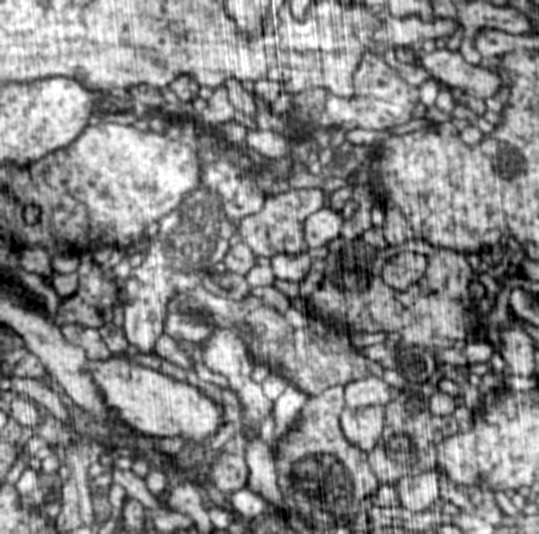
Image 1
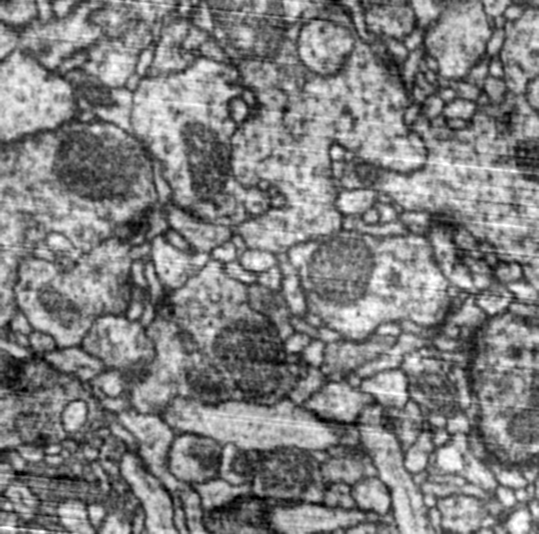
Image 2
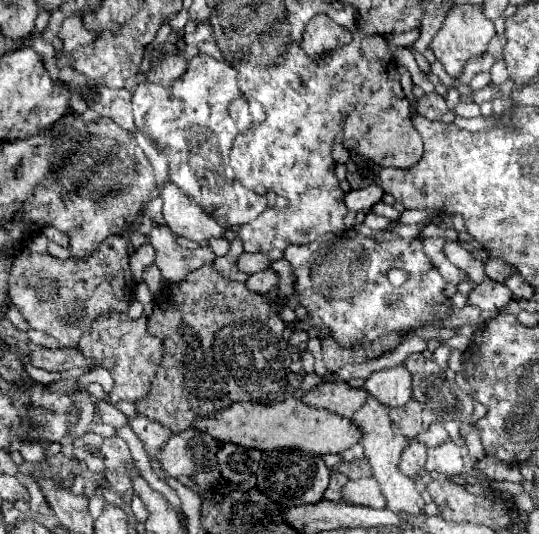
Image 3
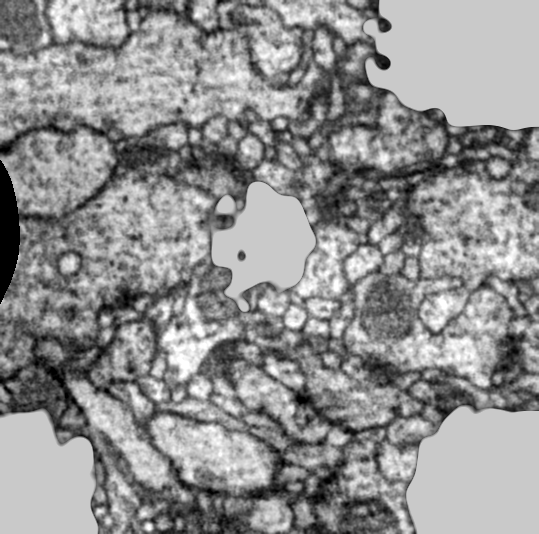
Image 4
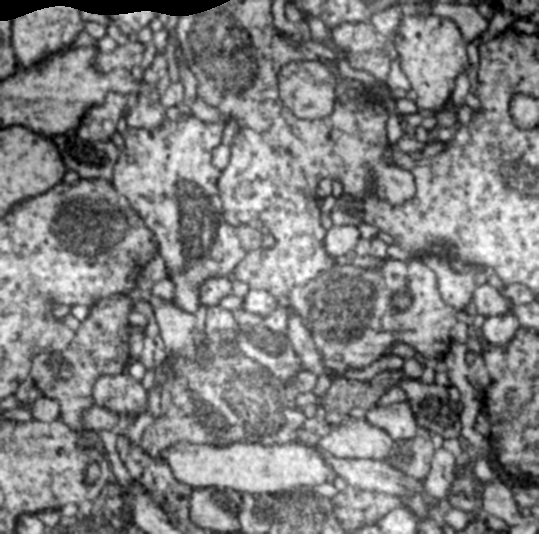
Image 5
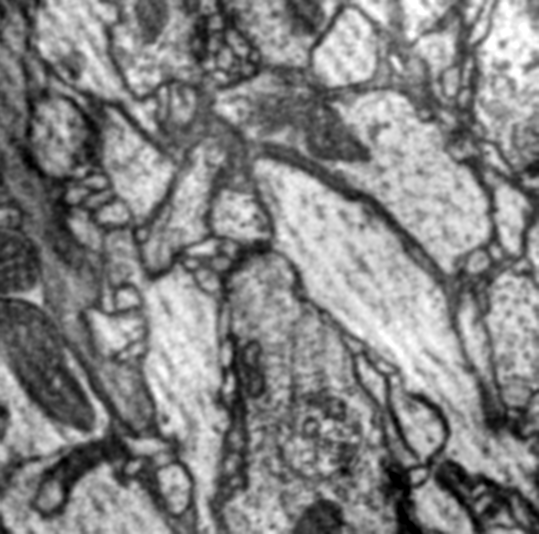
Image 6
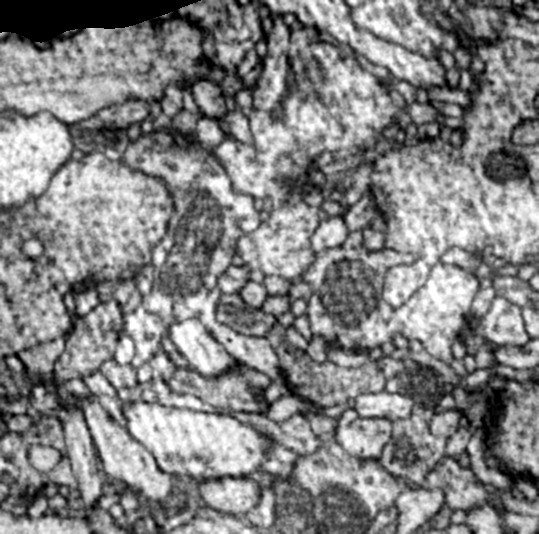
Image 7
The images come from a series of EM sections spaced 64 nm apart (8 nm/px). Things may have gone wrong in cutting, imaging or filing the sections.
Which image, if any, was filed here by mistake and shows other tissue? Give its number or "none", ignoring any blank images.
6

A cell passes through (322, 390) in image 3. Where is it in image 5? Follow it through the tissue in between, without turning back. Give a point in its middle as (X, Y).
(354, 439)

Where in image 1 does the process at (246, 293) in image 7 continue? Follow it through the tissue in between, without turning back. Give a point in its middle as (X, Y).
(264, 276)

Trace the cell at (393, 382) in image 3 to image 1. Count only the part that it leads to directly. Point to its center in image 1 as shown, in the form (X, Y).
(369, 391)

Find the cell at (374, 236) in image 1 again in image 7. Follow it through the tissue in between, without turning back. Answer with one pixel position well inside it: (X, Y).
(374, 241)

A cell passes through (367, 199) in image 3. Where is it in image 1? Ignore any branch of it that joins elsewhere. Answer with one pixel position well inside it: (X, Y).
(320, 228)

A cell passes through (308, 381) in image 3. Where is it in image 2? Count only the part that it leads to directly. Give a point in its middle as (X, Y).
(313, 382)

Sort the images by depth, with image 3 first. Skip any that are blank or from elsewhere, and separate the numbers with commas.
3, 2, 5, 7, 4, 1

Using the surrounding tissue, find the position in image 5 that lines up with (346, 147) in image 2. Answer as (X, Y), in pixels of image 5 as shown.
(334, 183)

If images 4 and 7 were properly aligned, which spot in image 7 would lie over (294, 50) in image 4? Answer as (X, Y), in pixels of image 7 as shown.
(249, 30)

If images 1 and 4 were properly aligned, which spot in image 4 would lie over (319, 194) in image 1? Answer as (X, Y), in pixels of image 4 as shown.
(352, 235)

